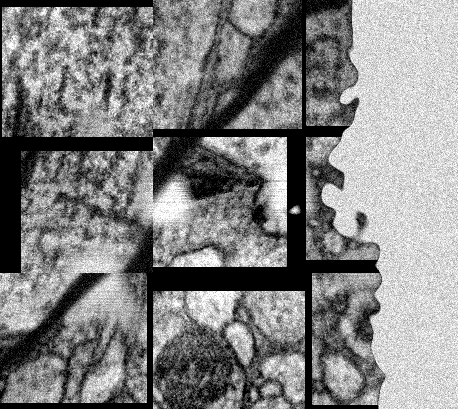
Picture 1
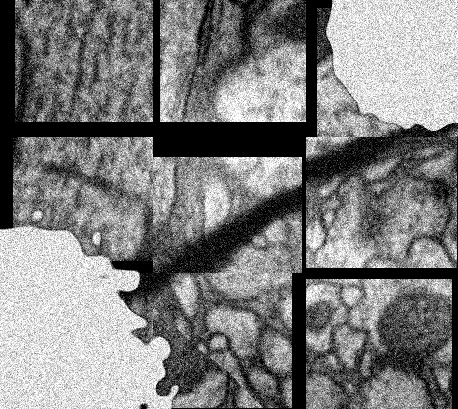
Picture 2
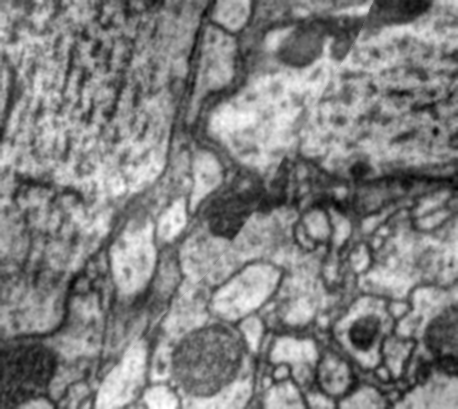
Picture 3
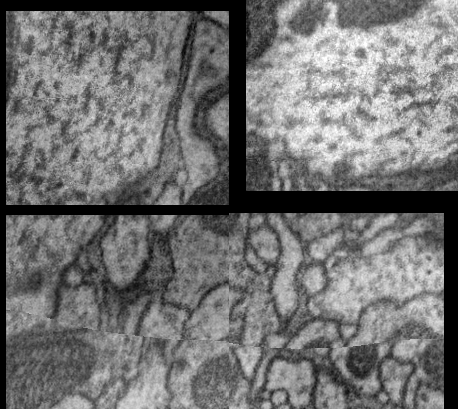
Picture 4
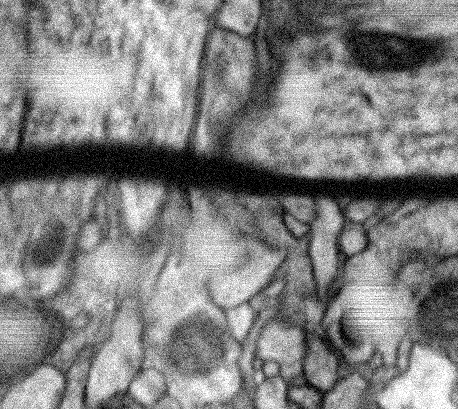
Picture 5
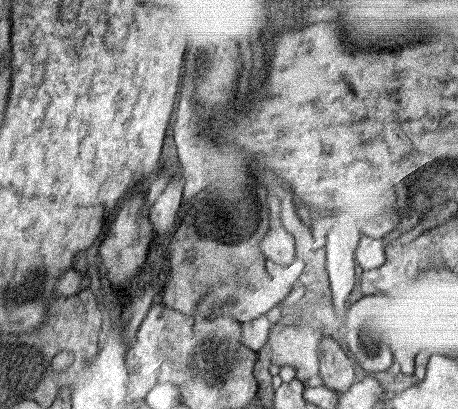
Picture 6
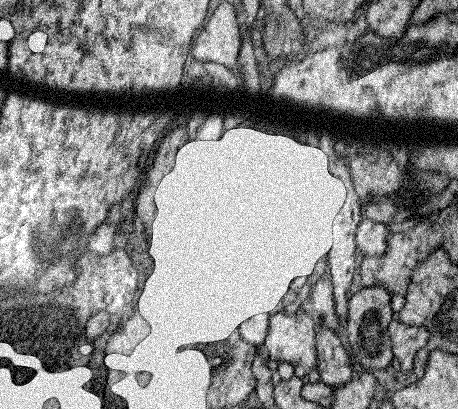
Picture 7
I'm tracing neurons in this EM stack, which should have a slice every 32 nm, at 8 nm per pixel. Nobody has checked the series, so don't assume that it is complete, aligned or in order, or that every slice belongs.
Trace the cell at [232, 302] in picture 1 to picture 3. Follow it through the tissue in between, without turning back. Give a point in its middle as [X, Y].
[245, 294]

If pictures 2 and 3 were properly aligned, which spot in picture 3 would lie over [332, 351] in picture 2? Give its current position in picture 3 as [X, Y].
[381, 364]

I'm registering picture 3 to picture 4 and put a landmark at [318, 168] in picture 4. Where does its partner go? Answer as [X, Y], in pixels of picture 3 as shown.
[335, 168]

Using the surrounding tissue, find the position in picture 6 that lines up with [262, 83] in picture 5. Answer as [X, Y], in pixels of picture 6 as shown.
[244, 79]

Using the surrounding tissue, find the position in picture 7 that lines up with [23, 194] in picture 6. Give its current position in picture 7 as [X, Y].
[29, 167]

